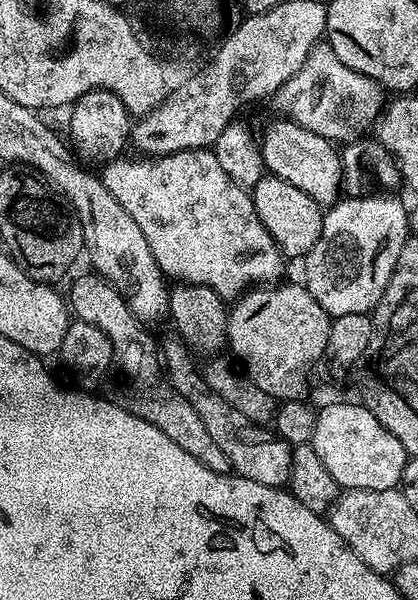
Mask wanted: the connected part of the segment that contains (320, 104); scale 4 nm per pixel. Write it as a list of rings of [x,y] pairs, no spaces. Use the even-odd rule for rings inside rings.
[[[321,42],[312,49],[302,70],[298,70],[290,82],[276,91],[274,103],[281,117],[343,146],[361,139],[367,128],[369,131],[370,125],[386,107],[384,96],[386,97],[385,89],[370,78],[350,70],[350,66],[344,62],[338,62],[338,54],[334,54],[327,42]]]

